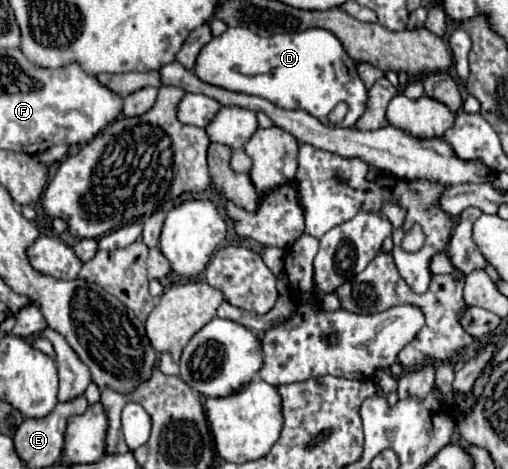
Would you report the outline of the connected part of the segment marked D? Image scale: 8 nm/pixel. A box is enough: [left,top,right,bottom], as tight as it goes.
[194,27,368,127]

